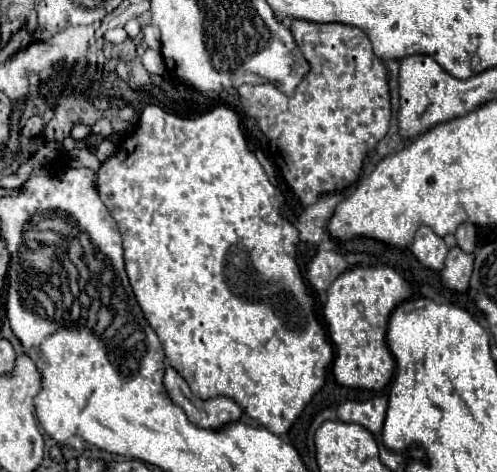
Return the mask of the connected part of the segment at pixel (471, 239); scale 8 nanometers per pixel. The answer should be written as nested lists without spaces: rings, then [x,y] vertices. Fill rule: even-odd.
[[[462,223],[456,231],[456,241],[458,241],[458,247],[462,251],[472,253],[474,245],[476,245],[476,227],[470,223]]]

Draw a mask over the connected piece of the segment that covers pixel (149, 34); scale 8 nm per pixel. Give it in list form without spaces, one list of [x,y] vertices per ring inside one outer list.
[[[146,25],[146,27],[142,29],[142,33],[144,33],[144,41],[146,41],[146,45],[148,45],[150,49],[160,49],[158,27],[154,27],[154,25]]]

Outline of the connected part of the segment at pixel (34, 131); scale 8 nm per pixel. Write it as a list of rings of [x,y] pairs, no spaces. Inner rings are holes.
[[[32,115],[24,125],[24,135],[26,137],[36,137],[40,133],[42,133],[42,117],[40,115]]]

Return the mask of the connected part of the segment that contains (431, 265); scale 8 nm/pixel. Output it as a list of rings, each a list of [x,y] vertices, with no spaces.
[[[420,227],[412,243],[414,257],[432,271],[442,271],[448,247],[442,237],[438,237],[430,227]]]

